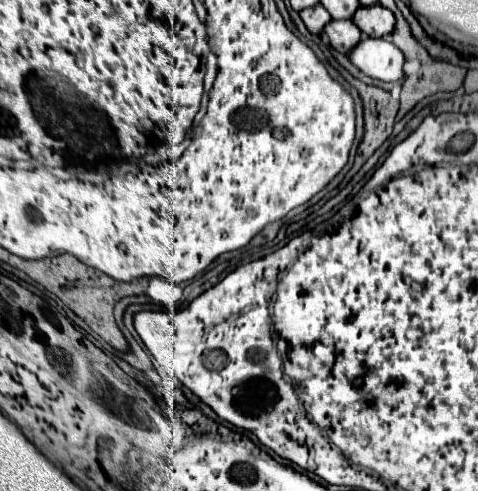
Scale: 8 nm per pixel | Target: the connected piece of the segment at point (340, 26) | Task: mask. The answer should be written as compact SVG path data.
M331 20L323 32L329 36L331 46L341 54L349 54L349 50L361 40L361 32L351 20Z

